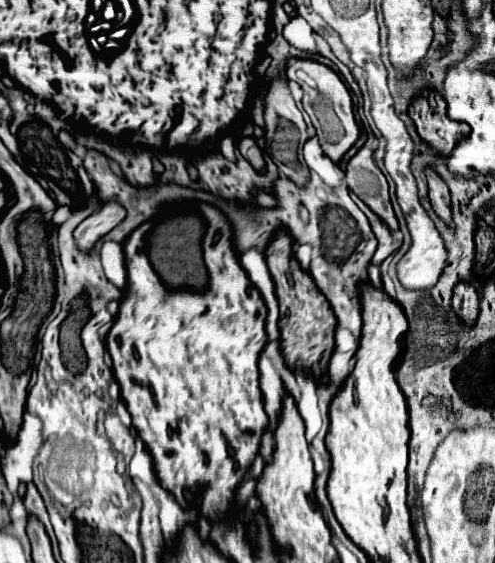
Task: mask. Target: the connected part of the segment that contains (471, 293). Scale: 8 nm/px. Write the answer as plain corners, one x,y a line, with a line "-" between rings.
459,283
453,293
453,309
467,325
473,325
479,315
479,291
469,283

